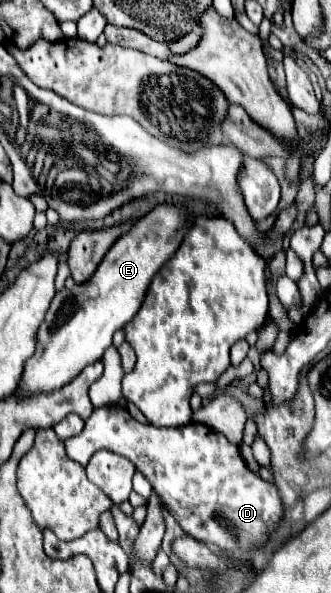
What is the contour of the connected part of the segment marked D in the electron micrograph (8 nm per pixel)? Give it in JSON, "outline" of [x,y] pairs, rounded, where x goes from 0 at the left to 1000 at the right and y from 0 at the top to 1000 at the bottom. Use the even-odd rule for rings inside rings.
{"outline":[[[305,685],[263,705],[245,732],[196,742],[196,759],[215,776],[257,786],[269,772],[311,755],[402,779],[535,874],[553,897],[656,927],[710,934],[746,931],[795,917],[849,874],[837,823],[746,789],[722,752],[619,715],[583,712],[553,722],[438,718],[372,685]]]}

